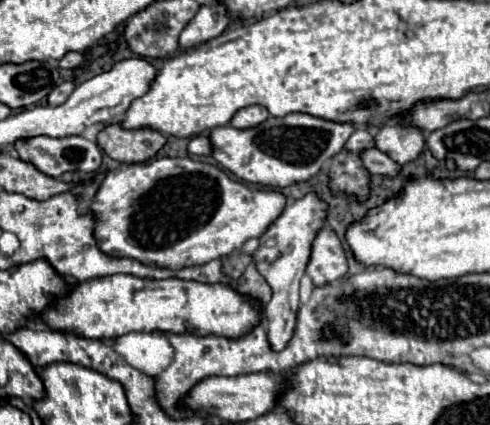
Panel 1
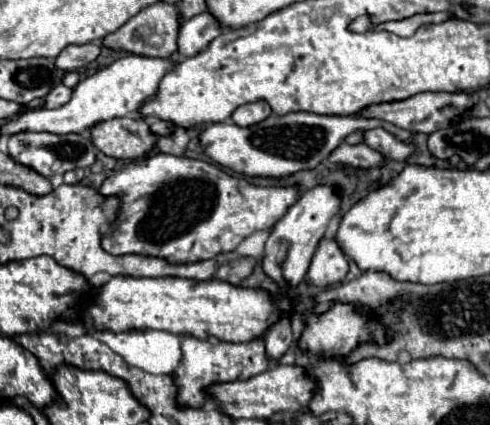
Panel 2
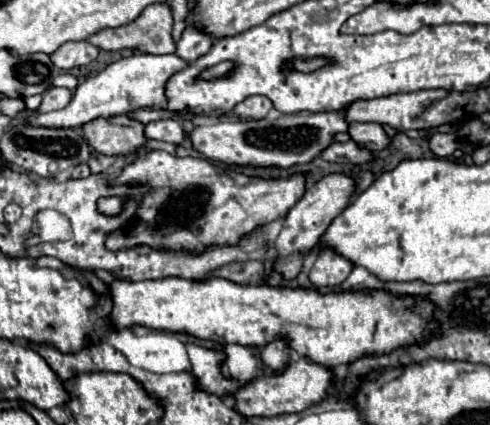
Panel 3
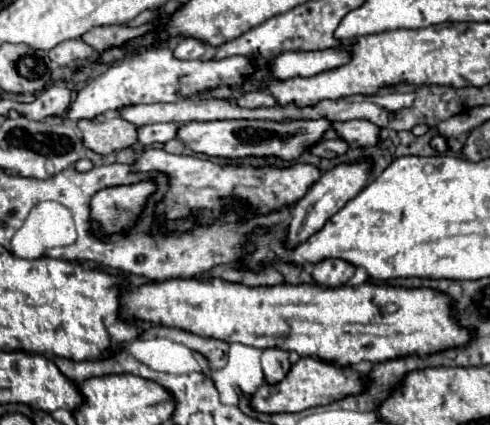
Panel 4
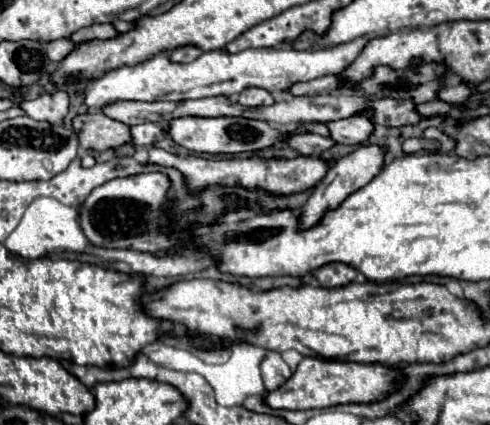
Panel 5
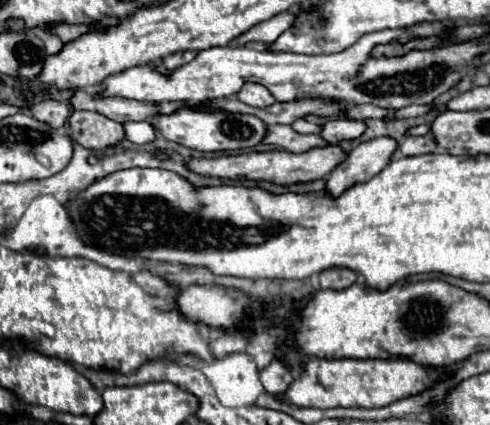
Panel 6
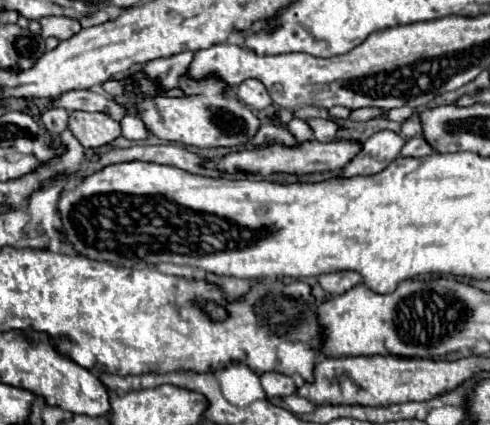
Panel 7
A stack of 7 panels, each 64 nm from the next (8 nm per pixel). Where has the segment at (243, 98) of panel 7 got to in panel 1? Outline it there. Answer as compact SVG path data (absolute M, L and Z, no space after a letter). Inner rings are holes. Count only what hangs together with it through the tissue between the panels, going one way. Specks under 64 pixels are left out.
M246 106L246 108L242 108L242 110L238 110L234 114L234 118L230 120L230 126L240 128L240 130L254 128L256 124L262 124L268 116L270 114L268 114L268 110L264 106Z

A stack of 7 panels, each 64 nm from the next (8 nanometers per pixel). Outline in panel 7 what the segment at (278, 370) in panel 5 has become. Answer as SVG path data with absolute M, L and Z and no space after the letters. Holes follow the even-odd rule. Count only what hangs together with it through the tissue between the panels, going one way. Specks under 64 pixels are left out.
M264 372L260 376L260 382L262 382L262 388L264 388L268 398L274 398L274 396L282 398L282 396L296 392L294 380L286 374L280 374L280 372Z

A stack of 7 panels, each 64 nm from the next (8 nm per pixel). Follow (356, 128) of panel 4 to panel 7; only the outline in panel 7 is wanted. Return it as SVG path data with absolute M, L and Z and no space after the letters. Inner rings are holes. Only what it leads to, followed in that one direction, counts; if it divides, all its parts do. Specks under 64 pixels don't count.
M314 118L314 120L310 120L308 124L312 126L314 136L316 136L318 142L332 142L332 140L336 138L338 130L340 130L338 122L334 122L334 120L320 120L320 118Z

